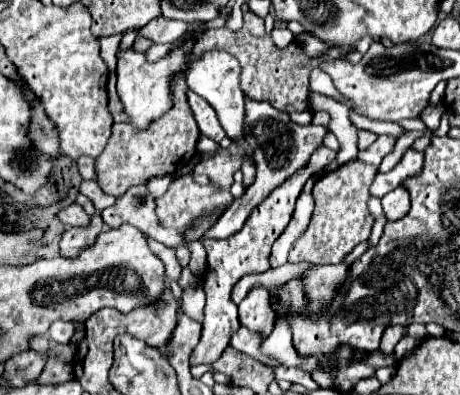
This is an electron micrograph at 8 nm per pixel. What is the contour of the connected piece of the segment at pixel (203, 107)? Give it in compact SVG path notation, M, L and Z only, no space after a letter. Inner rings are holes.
M189 91L189 105L191 105L191 111L195 115L195 121L201 129L201 133L209 135L215 143L219 143L225 137L225 131L221 131L221 125L217 123L217 115L215 115L213 107L205 99L195 95L193 91Z

